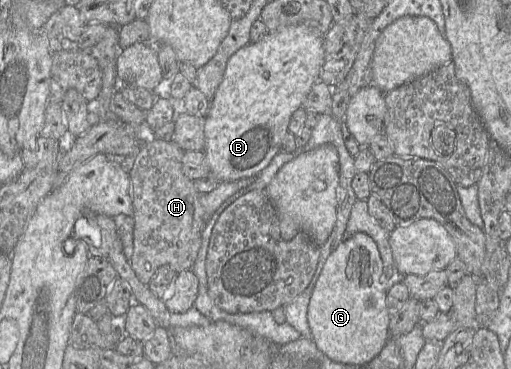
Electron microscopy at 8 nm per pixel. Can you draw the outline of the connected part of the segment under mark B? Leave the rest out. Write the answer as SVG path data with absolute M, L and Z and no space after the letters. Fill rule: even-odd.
M290 25L278 28L276 31L268 32L258 42L249 43L235 52L227 62L223 80L219 84L213 99L210 102L209 110L205 116L204 137L205 146L204 153L207 158L210 173L220 182L234 181L241 178L251 178L265 169L272 158L282 150L281 143L288 132L288 125L291 115L295 110L302 106L303 101L307 97L314 82L319 79L320 69L324 62L323 49L324 35L317 30L306 25Z

